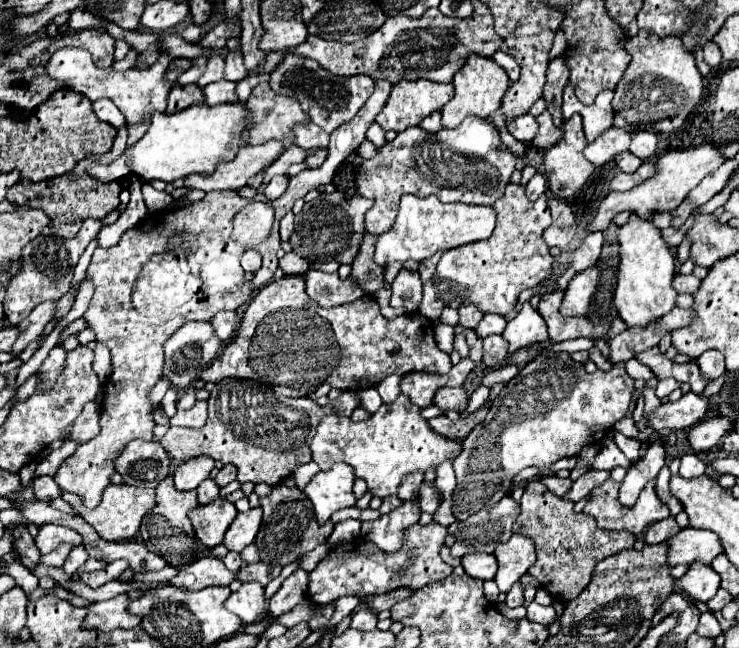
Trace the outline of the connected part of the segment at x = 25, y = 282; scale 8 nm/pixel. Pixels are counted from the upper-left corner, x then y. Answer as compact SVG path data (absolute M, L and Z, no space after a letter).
M83 221L79 233L73 239L39 235L39 237L35 237L35 241L29 241L25 245L23 265L21 265L19 273L9 281L7 293L3 299L5 317L11 325L17 325L19 321L23 321L27 317L27 313L31 313L31 309L35 309L35 305L39 305L43 301L59 301L69 291L71 279L73 279L73 267L77 265L85 247L97 237L101 227L103 227L101 221Z

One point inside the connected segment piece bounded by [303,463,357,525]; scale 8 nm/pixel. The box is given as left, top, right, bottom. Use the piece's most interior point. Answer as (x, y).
(329, 491)

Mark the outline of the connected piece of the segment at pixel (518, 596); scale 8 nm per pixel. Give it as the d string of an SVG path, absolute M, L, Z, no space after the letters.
M515 583L511 589L509 589L509 593L507 593L507 607L519 607L519 605L523 605L525 601L523 601L523 589L521 589L521 583Z

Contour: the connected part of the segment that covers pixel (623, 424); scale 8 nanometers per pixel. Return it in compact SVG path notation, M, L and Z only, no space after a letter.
M632 414L625 416L623 419L615 423L613 426L613 430L639 441L643 441L645 439L652 439L653 436L657 434L655 433L655 431L653 431L653 429L645 430L644 432L638 431L638 429L635 427Z

